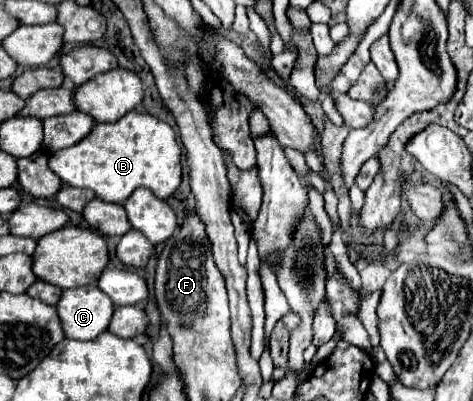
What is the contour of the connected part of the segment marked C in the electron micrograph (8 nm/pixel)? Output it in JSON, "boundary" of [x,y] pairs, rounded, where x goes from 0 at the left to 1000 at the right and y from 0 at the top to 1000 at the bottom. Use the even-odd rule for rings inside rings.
{"boundary":[[[205,713],[142,718],[116,758],[129,818],[150,848],[197,848],[226,823],[239,753]]]}

